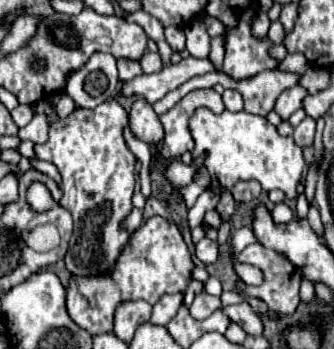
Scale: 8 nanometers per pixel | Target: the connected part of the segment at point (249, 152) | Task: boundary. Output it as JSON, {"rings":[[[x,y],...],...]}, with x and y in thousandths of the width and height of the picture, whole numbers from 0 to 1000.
{"rings":[[[599,307],[569,335],[569,381],[587,410],[575,444],[587,450],[623,433],[617,484],[665,542],[695,542],[707,519],[766,513],[784,524],[784,542],[844,542],[862,570],[886,570],[886,530],[916,484],[904,427],[886,421],[874,393],[832,387],[826,364],[808,358],[796,335],[737,318],[671,318],[647,330],[629,312]]]}

